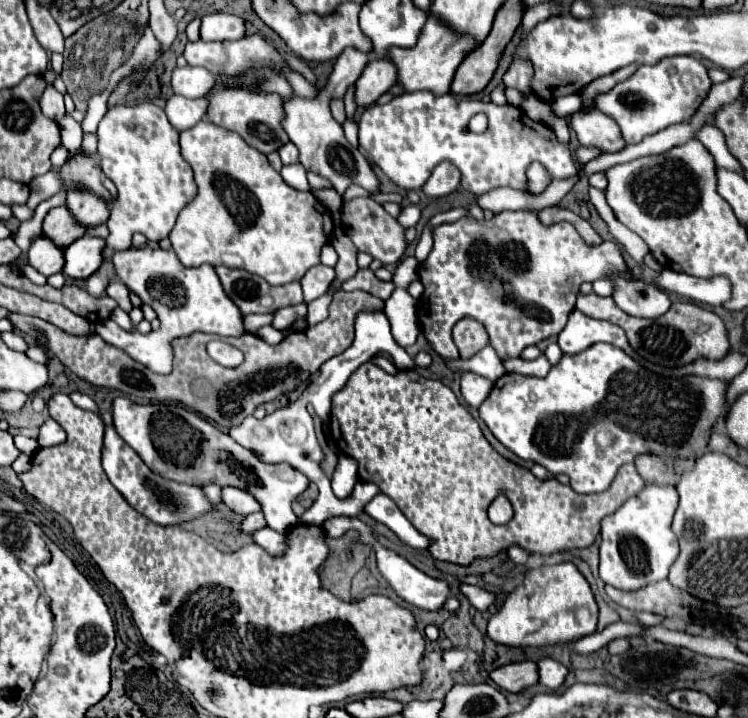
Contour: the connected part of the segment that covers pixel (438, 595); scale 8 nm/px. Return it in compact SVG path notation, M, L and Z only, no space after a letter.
M374 544L378 556L378 570L396 590L400 598L422 608L422 610L442 610L450 598L450 586L444 580L436 580L414 568L406 558Z

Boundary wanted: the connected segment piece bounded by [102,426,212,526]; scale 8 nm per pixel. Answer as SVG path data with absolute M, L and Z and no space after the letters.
M106 426L104 434L104 448L102 448L102 468L110 482L122 492L122 496L146 518L150 518L156 524L170 526L170 524L182 524L186 520L198 518L204 512L212 510L212 502L202 494L200 488L178 484L174 480L166 480L158 474L154 474L140 456L116 434L114 426Z

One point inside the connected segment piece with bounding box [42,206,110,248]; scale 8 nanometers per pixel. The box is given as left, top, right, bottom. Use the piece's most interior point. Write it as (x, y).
(59, 225)

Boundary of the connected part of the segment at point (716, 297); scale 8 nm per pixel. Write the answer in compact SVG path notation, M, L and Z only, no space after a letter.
M662 270L660 278L656 280L656 286L712 306L722 306L722 302L728 302L730 288L732 288L728 278L724 276L716 276L708 280L708 278L696 278L674 270Z

